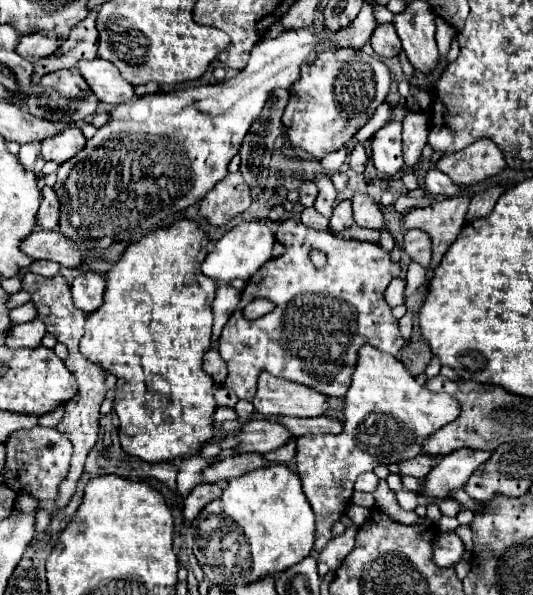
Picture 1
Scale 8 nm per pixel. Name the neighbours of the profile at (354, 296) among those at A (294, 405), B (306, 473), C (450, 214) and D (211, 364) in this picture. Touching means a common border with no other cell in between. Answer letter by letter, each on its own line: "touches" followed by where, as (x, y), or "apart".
A: touches (288, 380)
B: touches (357, 360)
C: apart
D: touches (224, 364)

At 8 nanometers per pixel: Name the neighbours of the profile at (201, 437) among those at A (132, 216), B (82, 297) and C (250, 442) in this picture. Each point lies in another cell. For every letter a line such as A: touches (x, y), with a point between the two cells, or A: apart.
A: touches (150, 231)
B: touches (103, 298)
C: apart

